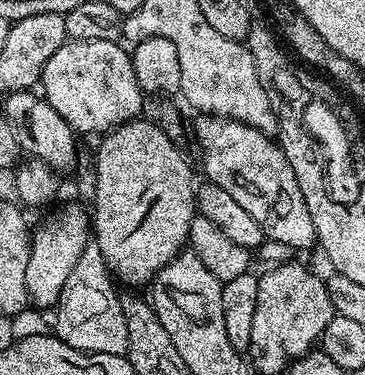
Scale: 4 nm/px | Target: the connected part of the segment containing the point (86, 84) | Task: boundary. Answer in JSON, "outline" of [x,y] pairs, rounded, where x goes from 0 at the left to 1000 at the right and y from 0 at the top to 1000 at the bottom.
{"outline":[[[181,107],[162,139],[129,160],[112,195],[110,237],[140,288],[151,288],[214,360],[277,363],[384,307],[375,301],[403,261],[370,213],[356,136],[340,128],[329,109]]]}

